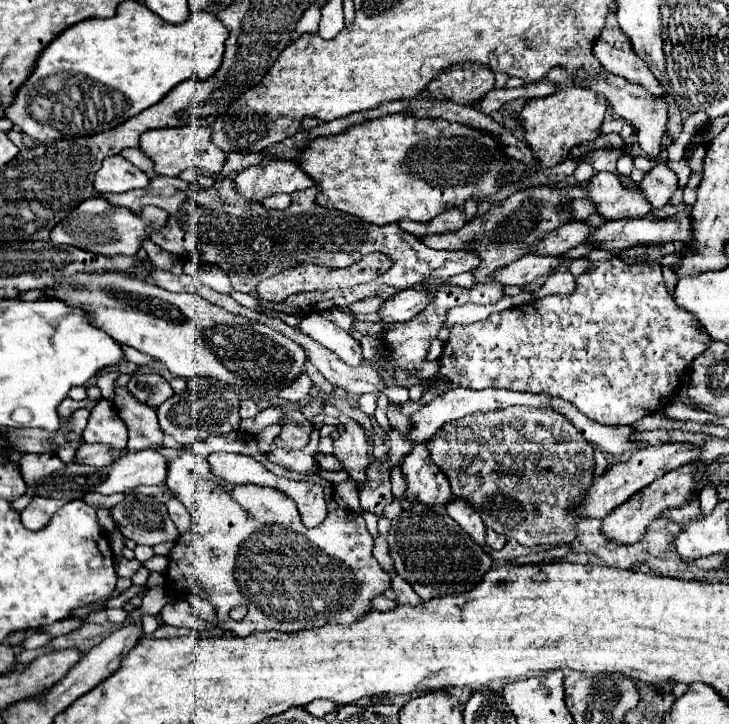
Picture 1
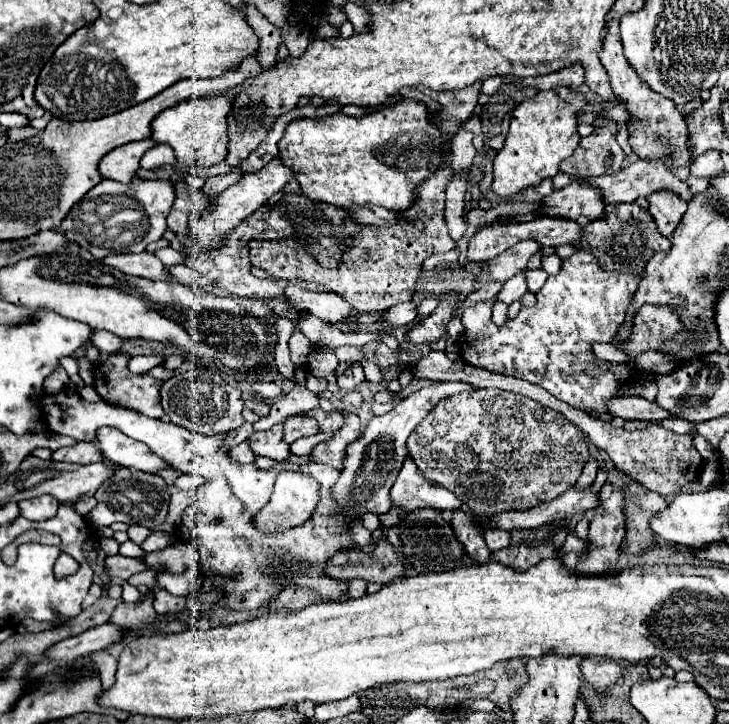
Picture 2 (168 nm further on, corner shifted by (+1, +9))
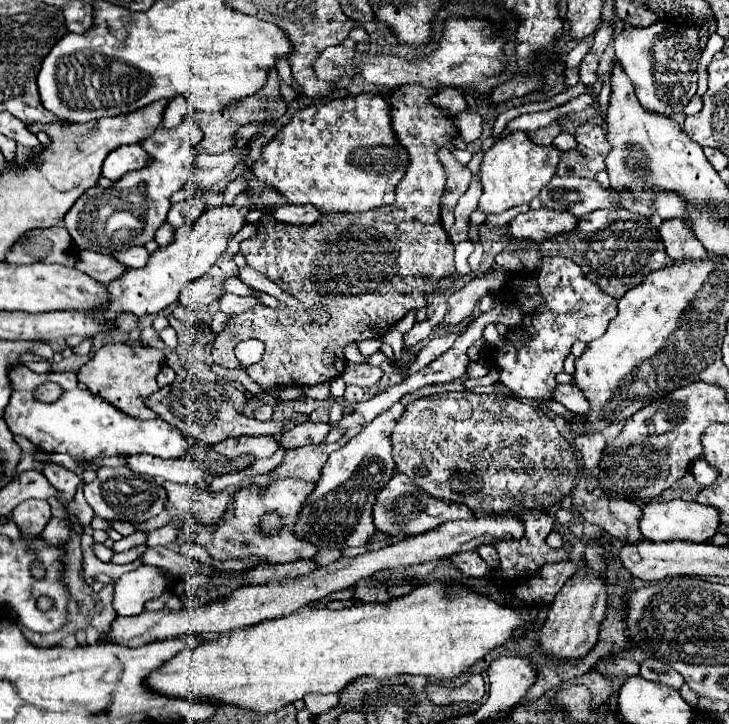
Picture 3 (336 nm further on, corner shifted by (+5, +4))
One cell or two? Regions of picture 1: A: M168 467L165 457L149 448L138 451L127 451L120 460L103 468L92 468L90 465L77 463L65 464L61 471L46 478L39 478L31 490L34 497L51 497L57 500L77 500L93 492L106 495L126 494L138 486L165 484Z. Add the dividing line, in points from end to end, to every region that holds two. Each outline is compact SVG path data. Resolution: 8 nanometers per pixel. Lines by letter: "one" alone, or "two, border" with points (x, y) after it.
A: one

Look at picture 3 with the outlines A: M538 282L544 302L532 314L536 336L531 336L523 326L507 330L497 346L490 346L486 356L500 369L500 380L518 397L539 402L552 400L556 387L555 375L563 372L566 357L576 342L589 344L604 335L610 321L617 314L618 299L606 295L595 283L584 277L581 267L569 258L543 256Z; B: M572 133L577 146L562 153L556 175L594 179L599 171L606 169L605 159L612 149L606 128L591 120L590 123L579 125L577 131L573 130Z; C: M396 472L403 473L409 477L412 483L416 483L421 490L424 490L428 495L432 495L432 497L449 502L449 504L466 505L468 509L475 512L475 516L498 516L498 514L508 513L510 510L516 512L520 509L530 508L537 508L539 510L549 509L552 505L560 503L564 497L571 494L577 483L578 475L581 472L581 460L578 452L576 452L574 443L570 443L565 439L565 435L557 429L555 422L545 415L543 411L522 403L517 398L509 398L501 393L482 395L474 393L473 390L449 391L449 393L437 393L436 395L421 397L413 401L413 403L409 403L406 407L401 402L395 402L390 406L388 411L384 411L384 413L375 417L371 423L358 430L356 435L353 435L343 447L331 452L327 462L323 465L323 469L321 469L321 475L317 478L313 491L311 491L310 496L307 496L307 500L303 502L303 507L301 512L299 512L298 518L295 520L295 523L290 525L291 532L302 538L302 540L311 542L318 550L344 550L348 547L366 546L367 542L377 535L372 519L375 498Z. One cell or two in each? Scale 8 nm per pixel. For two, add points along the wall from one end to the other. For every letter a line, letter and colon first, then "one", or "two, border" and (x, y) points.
A: one
B: one
C: two, border (404, 407), (401, 415), (389, 432), (390, 454), (394, 461), (393, 468), (396, 471)

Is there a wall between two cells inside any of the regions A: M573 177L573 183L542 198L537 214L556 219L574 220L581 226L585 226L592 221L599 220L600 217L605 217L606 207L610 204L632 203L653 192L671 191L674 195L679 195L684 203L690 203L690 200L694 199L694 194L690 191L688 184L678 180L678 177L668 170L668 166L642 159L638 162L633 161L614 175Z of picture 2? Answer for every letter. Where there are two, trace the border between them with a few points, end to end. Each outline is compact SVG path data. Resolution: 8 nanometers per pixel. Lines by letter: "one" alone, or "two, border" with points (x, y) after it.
A: two, border (574, 182), (579, 181), (592, 185), (600, 193), (607, 205)

